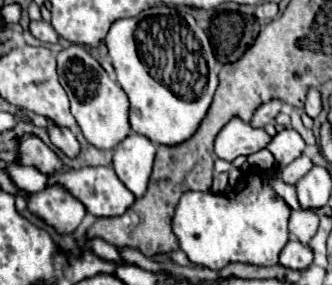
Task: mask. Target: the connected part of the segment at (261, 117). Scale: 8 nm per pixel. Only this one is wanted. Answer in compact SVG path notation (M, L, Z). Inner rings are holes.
M272 100L272 102L260 106L260 108L256 110L256 114L254 114L254 118L252 118L250 124L252 124L254 128L264 128L266 124L274 122L276 114L280 112L280 108L282 108L282 102L280 102L280 100Z

